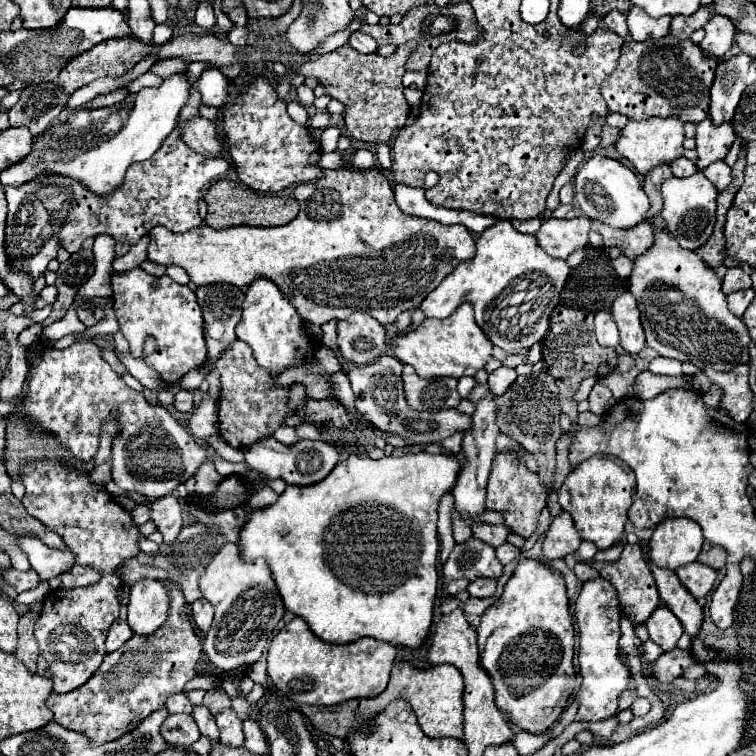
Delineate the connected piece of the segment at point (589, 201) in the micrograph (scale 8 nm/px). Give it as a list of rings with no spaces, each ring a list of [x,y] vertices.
[[[592,155],[584,161],[580,171],[574,177],[576,185],[576,203],[592,221],[600,221],[614,229],[630,229],[646,221],[646,211],[650,209],[650,199],[646,197],[640,179],[616,159]]]

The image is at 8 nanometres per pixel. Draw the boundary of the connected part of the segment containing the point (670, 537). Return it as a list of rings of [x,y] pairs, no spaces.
[[[666,519],[654,527],[650,537],[650,559],[664,569],[678,569],[694,563],[704,537],[698,523],[690,519]]]

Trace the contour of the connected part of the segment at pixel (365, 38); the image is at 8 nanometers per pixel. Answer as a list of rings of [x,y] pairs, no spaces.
[[[356,31],[354,35],[350,35],[348,45],[350,45],[350,47],[354,47],[358,53],[364,53],[364,55],[374,53],[374,51],[376,51],[376,47],[378,47],[378,43],[370,39],[370,35],[364,35],[364,33],[360,33],[360,31]]]

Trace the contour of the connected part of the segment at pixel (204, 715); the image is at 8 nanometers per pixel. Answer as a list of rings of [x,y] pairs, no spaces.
[[[194,707],[194,713],[192,713],[198,729],[202,735],[206,735],[210,741],[212,741],[212,747],[216,747],[220,743],[220,737],[218,737],[218,727],[216,727],[216,721],[212,717],[212,713],[206,709],[206,707]]]

